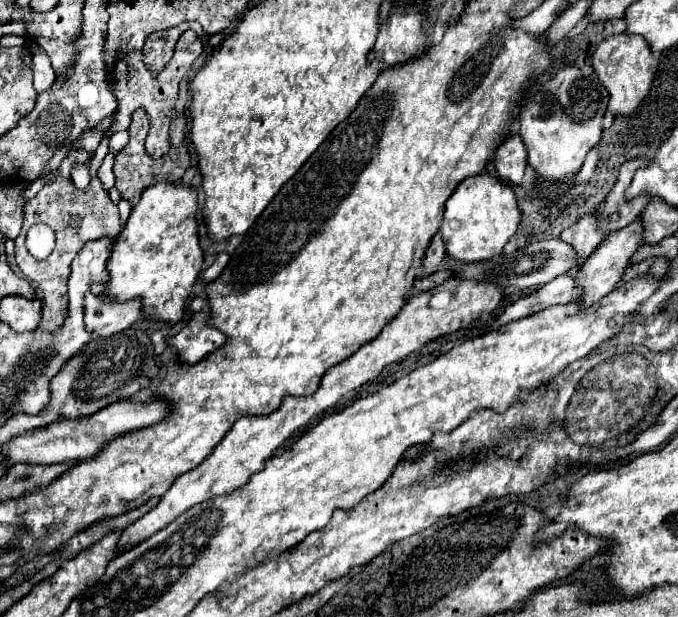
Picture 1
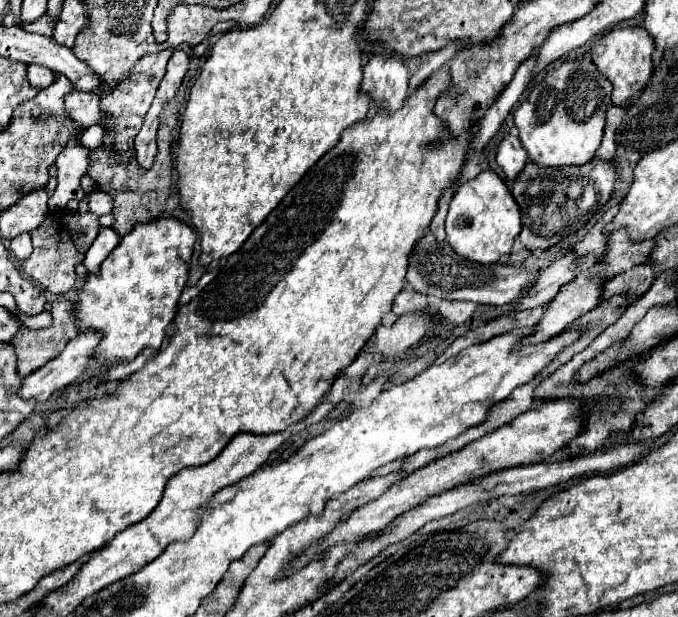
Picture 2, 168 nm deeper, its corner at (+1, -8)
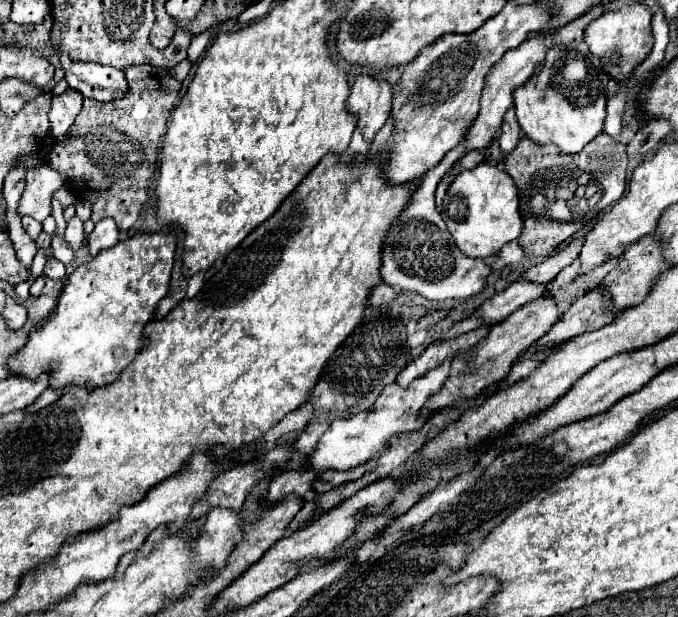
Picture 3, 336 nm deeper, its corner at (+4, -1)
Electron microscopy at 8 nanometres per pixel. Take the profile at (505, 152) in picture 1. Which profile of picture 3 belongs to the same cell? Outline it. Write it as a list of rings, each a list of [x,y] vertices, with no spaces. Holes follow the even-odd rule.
[[[510,109],[510,111],[506,113],[500,131],[502,131],[502,133],[500,133],[500,139],[498,139],[500,149],[502,149],[504,153],[506,153],[506,151],[512,151],[512,147],[516,147],[516,143],[518,143],[520,137],[522,137],[522,129],[520,129],[520,125],[518,125],[518,121],[516,121],[514,109]]]

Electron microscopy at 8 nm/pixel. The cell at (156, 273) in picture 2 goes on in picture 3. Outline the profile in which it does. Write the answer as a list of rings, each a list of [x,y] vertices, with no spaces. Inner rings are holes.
[[[136,233],[126,241],[118,241],[112,249],[100,251],[92,261],[76,267],[74,273],[68,277],[68,283],[48,319],[40,327],[30,331],[24,347],[20,347],[18,353],[8,359],[6,367],[16,377],[32,381],[46,373],[52,389],[62,389],[68,385],[92,389],[112,383],[128,367],[128,363],[132,363],[140,347],[144,347],[142,329],[152,319],[158,301],[168,293],[174,253],[176,235]]]

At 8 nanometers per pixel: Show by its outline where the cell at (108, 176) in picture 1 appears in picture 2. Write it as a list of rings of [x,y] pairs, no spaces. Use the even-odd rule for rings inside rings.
[[[97,188],[97,190],[91,194],[91,198],[89,198],[89,210],[91,210],[93,214],[99,214],[99,216],[109,214],[109,212],[113,210],[113,198],[111,198],[111,194],[107,194],[105,190]]]

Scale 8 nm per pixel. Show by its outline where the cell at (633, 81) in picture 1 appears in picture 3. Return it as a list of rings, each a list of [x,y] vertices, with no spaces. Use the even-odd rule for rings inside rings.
[[[630,3],[620,9],[606,9],[598,19],[594,19],[586,31],[584,31],[584,41],[588,43],[590,51],[602,61],[604,71],[616,79],[624,81],[630,77],[630,73],[648,57],[654,45],[652,37],[652,9],[642,5],[642,3]]]

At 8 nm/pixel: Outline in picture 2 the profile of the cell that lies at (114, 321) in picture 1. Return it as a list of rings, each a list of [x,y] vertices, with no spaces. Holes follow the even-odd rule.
[[[93,328],[85,330],[83,334],[77,334],[57,358],[49,360],[45,366],[35,370],[35,374],[29,374],[23,380],[19,396],[27,400],[33,398],[37,402],[45,402],[53,392],[63,390],[71,382],[79,380],[91,364],[91,356],[99,342],[101,334]]]

